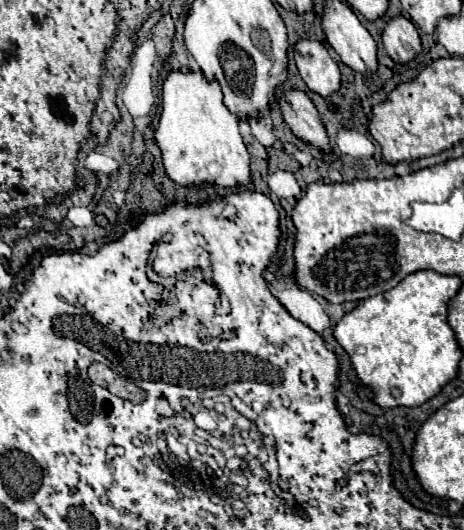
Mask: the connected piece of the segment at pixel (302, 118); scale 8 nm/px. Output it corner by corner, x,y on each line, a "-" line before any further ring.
292,88
284,92
284,98
278,102
280,112
284,116
284,122
290,126
290,130
302,138
304,142
328,152
328,136
320,122
318,110
312,104
312,100
306,96
304,90

